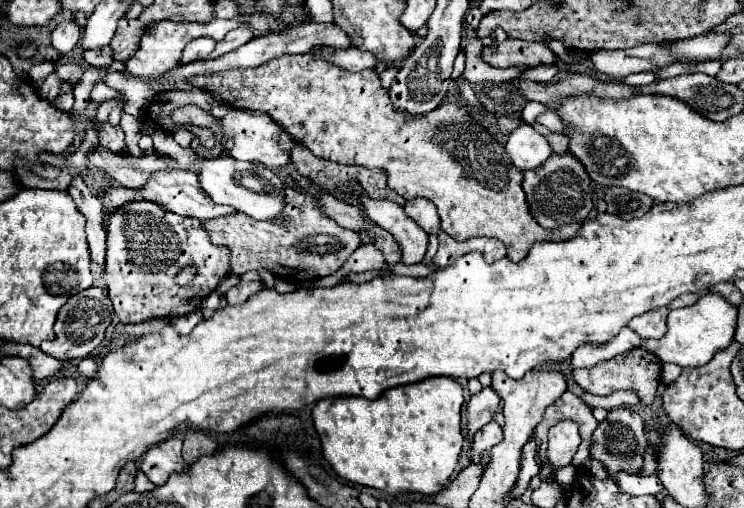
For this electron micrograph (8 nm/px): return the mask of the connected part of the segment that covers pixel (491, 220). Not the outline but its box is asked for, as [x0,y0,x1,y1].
[190,52,582,262]

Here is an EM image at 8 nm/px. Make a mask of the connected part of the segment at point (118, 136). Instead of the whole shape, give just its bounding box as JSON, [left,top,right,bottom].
[98,124,128,154]

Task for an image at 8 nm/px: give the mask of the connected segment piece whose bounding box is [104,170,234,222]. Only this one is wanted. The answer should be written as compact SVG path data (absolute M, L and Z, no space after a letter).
M158 170L158 172L152 172L148 184L140 190L130 190L130 188L122 188L122 186L108 188L106 196L104 196L104 218L110 212L114 212L118 206L122 206L124 202L130 202L130 200L152 200L152 202L158 202L168 212L176 212L176 214L182 214L182 216L192 216L192 218L198 218L202 222L204 220L214 220L218 216L234 214L234 208L220 206L210 196L206 196L204 190L198 186L196 174L188 172L188 170Z

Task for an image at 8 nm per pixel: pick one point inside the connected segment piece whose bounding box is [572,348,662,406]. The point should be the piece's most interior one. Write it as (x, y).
(638, 370)

